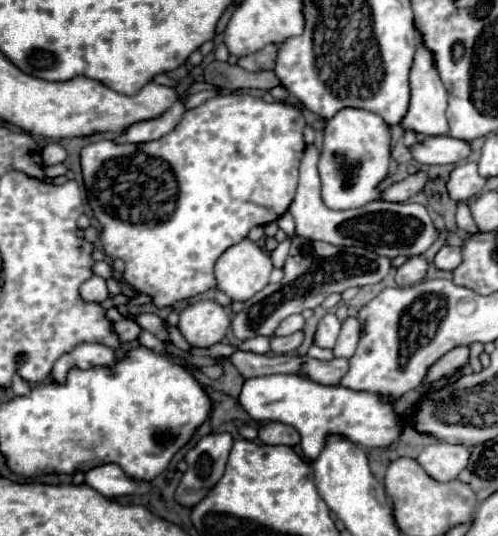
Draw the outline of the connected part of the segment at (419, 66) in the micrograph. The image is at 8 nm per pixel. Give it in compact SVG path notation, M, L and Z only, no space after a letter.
M421 43L417 45L417 53L415 53L415 61L411 67L411 103L409 103L409 111L403 117L403 121L399 123L399 127L403 127L405 131L413 131L419 133L423 137L437 137L437 135L447 135L449 133L449 125L447 125L447 91L437 75L435 69L435 61L433 61L433 53L429 49L425 49Z

